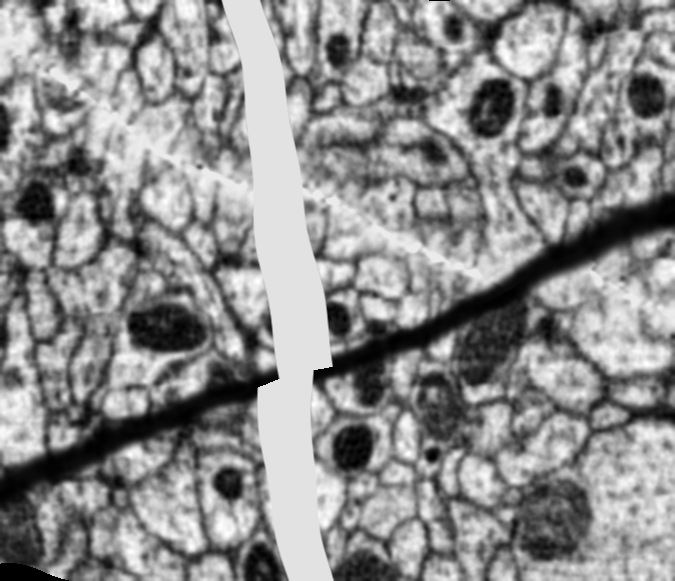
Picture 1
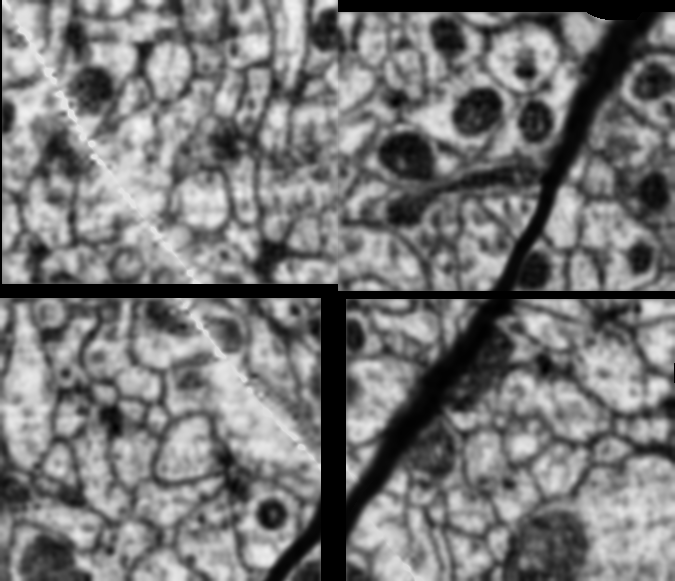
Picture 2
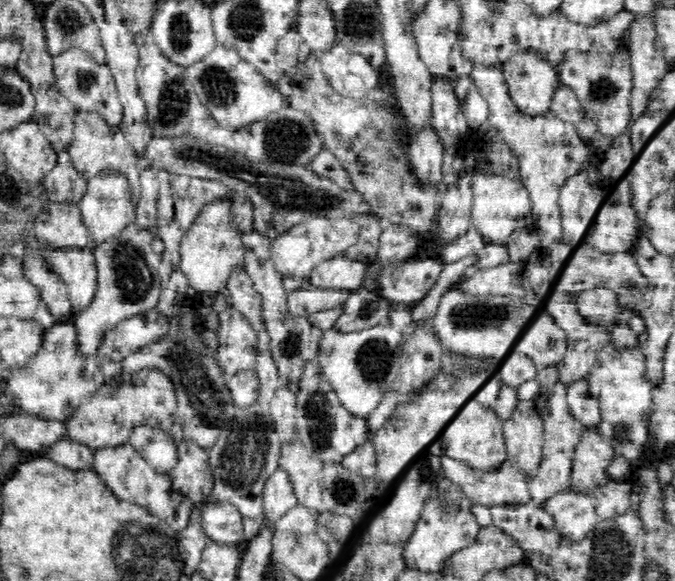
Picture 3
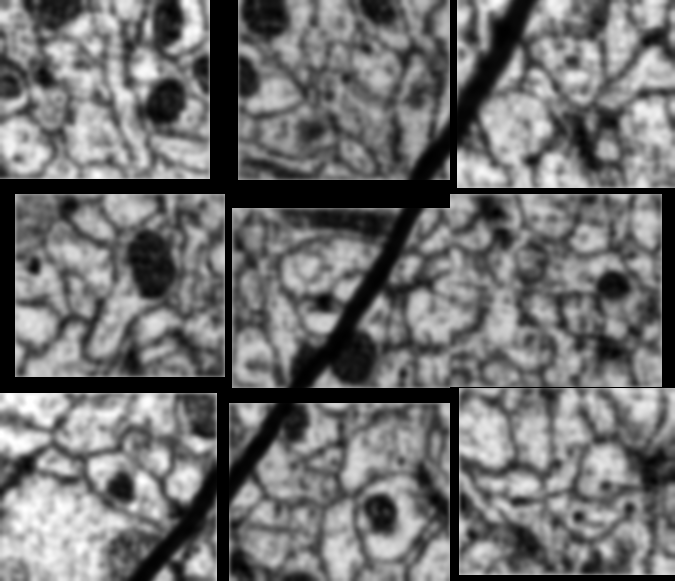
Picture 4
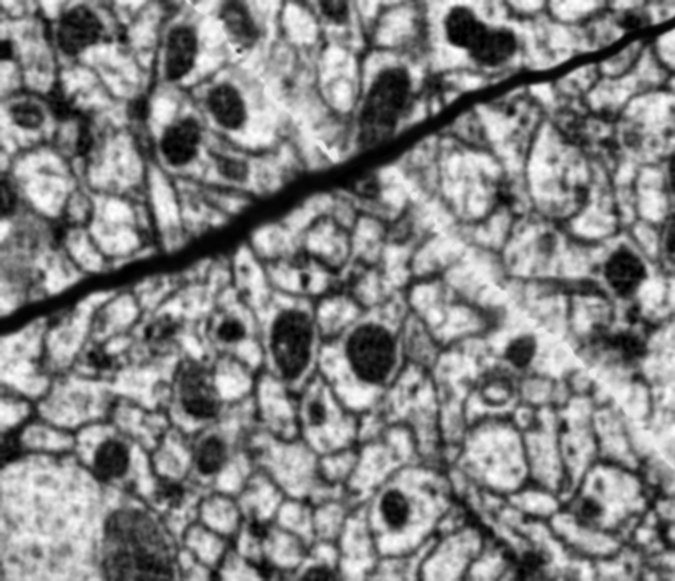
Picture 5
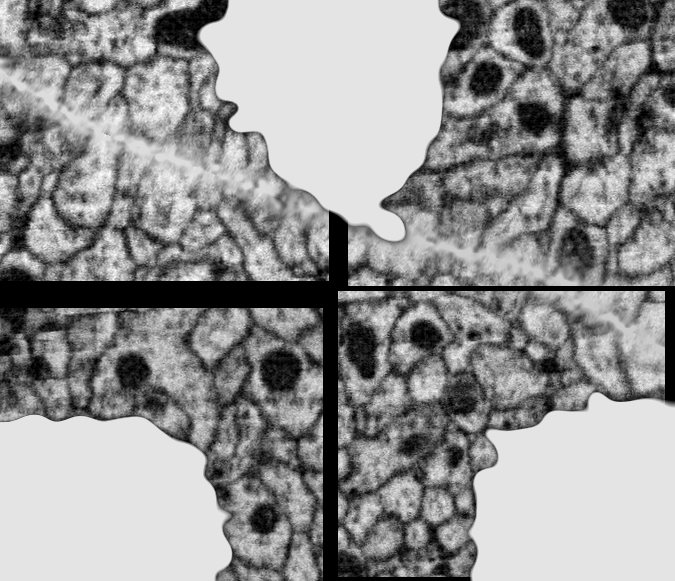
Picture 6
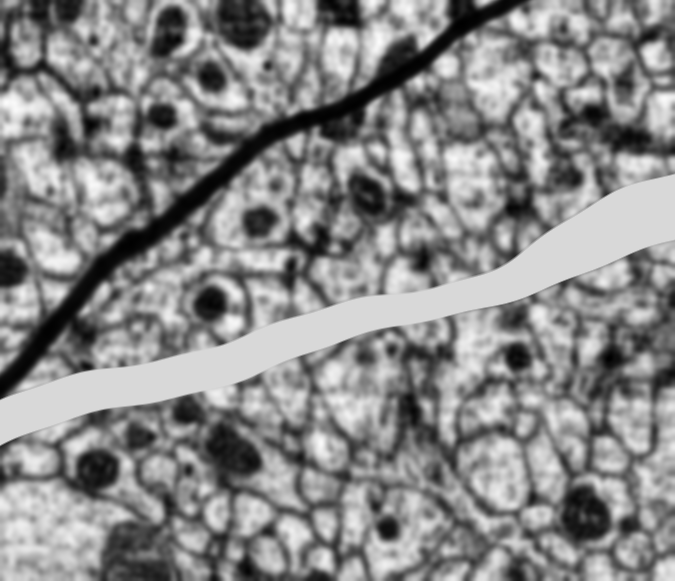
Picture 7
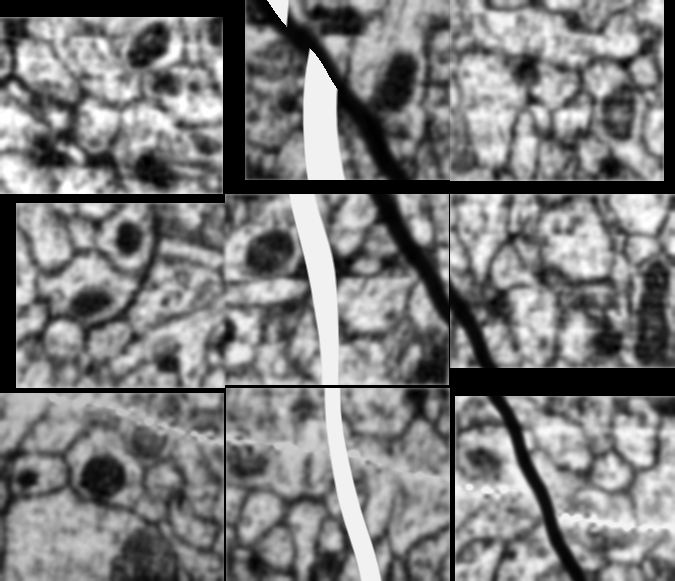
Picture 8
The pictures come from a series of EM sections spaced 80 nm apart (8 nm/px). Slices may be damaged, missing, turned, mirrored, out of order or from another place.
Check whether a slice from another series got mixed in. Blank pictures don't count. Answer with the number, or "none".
none

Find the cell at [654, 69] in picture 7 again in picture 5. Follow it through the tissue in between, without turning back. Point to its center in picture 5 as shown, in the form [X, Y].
[672, 46]

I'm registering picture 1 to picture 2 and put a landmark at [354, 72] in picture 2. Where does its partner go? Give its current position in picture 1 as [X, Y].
[366, 67]

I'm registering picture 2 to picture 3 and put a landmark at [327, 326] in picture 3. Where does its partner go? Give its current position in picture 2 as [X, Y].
[400, 354]

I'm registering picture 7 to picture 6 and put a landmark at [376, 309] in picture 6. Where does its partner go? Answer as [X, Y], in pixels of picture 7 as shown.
[258, 278]

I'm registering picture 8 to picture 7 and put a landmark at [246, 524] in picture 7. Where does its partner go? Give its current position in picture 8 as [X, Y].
[257, 517]

